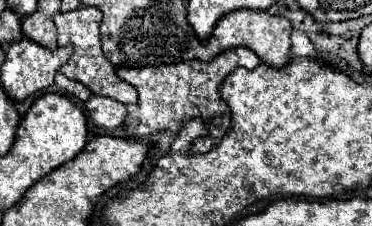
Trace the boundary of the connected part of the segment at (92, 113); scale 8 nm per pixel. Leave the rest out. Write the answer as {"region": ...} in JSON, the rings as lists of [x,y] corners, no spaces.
{"region":[[[91,95],[91,99],[85,103],[89,117],[103,129],[115,129],[119,127],[125,117],[127,117],[127,109],[123,103],[111,99],[111,97],[99,97],[99,95]]]}

